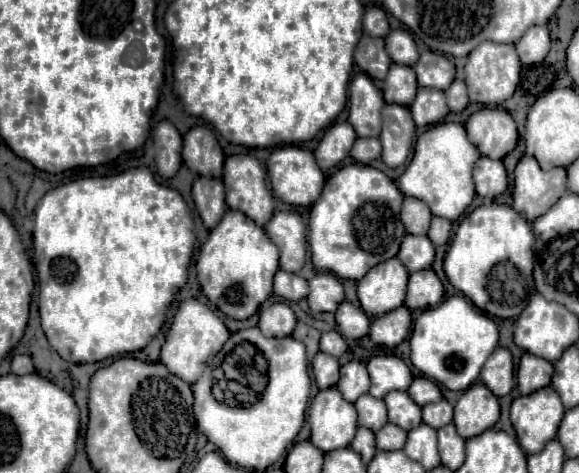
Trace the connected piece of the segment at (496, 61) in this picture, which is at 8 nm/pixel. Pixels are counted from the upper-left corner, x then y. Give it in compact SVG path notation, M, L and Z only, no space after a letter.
M482 42L478 48L474 48L468 54L468 62L464 66L466 72L466 86L468 86L468 98L470 102L478 102L484 106L498 106L504 100L508 100L518 82L520 82L520 62L514 46L510 44L496 44L496 42Z

